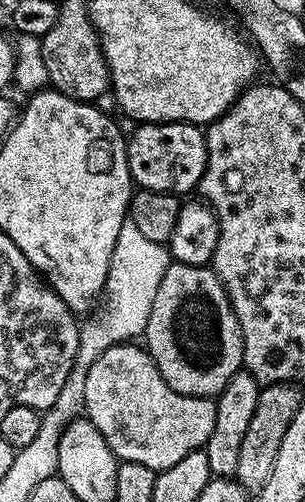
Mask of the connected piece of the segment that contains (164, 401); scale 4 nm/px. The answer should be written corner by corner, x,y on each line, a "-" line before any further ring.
117,343
89,365
83,410
116,459
137,461
137,465
149,465
158,473
206,444
209,433
213,433
215,405
211,399
177,393
161,377
146,350
135,346
139,345

